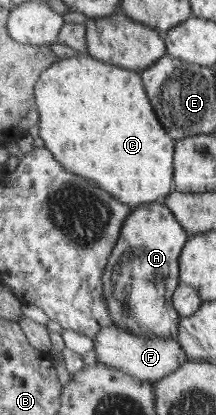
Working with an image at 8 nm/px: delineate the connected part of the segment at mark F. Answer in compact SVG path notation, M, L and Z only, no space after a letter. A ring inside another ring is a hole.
M114 324L99 331L93 339L97 362L123 370L137 379L160 381L189 362L187 353L175 338L143 337Z

